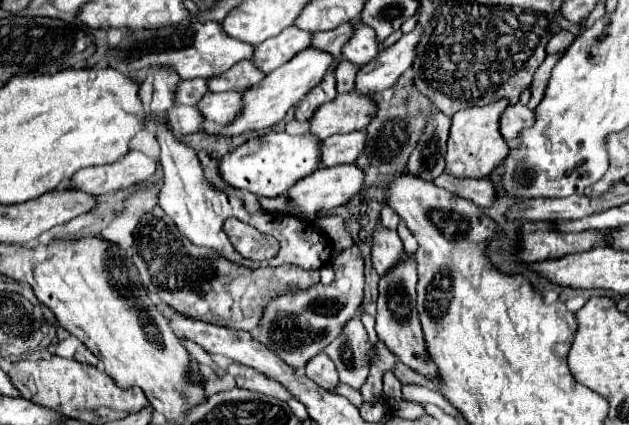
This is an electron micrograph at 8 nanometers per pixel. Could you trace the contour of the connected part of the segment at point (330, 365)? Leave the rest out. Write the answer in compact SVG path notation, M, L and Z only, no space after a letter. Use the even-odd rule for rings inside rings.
M319 353L305 365L305 375L327 391L333 391L339 385L335 363L325 353Z

